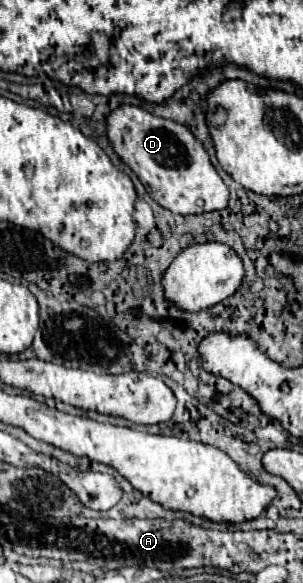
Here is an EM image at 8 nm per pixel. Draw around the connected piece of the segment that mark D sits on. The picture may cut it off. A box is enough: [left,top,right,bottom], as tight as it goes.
[107,106,229,214]

